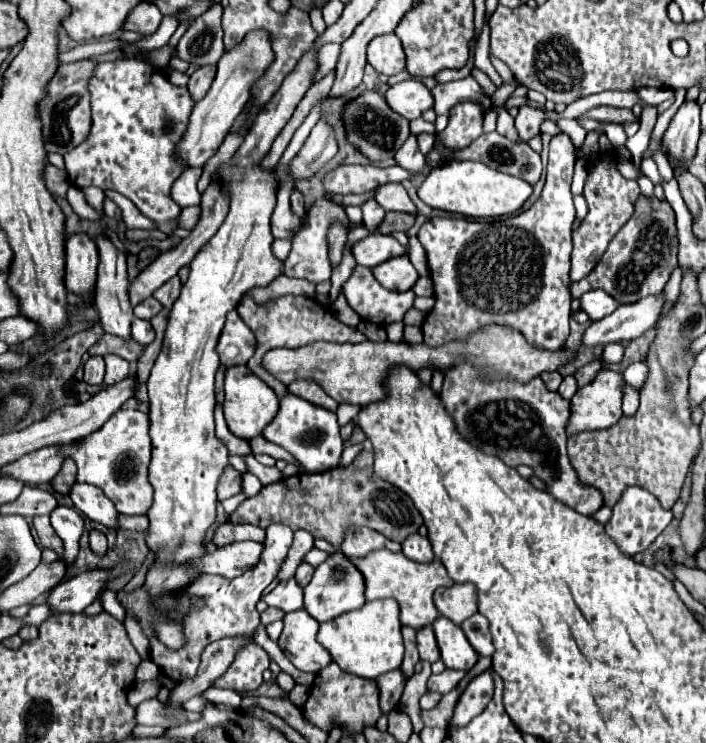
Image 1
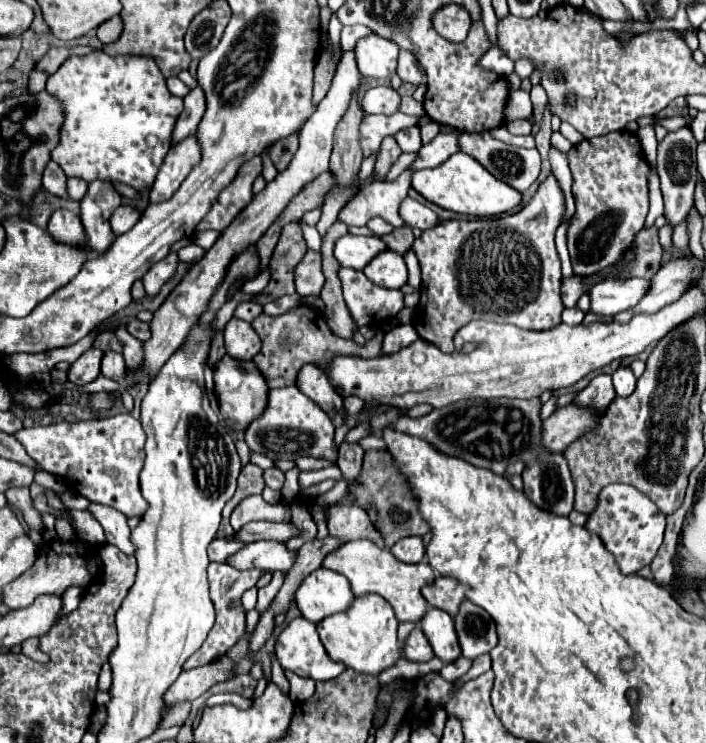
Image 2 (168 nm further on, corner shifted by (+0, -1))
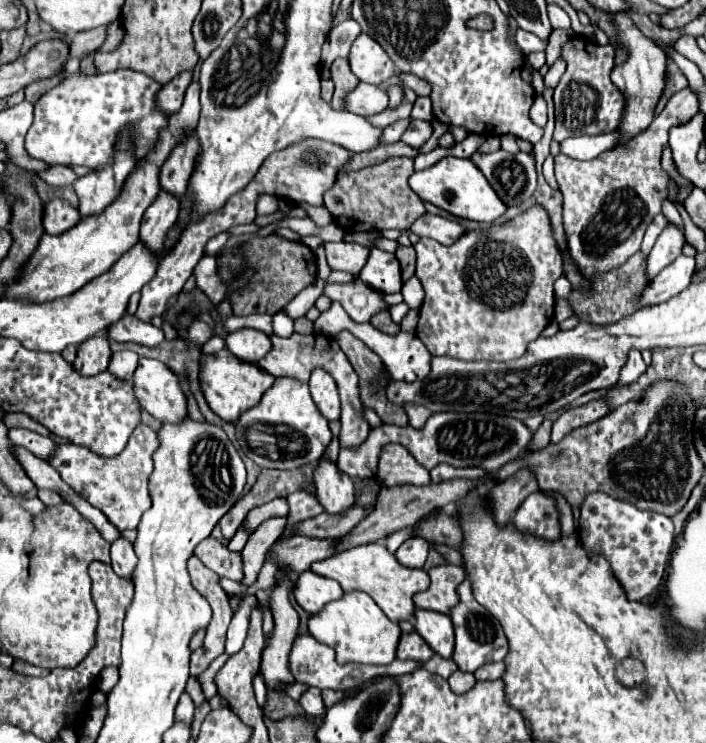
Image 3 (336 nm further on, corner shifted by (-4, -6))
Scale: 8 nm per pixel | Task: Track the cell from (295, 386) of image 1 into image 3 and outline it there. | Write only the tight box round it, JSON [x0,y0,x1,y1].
[310,368,340,420]

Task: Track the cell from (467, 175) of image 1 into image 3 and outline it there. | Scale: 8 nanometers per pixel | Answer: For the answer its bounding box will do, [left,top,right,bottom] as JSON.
[410,156,508,222]

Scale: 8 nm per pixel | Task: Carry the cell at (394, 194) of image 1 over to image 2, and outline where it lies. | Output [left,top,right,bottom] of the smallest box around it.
[400,197,440,231]

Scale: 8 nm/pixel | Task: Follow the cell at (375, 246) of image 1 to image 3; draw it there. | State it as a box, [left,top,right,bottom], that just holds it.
[326,242,370,276]

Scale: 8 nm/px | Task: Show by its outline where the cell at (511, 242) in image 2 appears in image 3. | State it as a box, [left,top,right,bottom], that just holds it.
[414,204,562,360]

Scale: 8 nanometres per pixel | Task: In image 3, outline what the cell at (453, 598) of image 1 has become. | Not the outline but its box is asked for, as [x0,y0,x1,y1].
[414,564,464,614]

